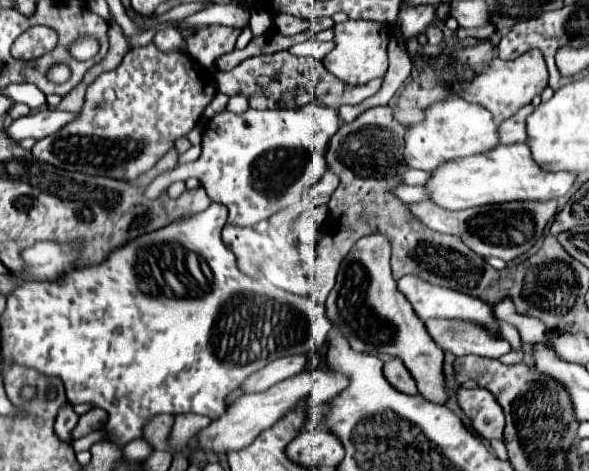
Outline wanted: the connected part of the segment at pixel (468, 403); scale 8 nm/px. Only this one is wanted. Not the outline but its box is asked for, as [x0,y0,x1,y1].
[455,387,505,441]

